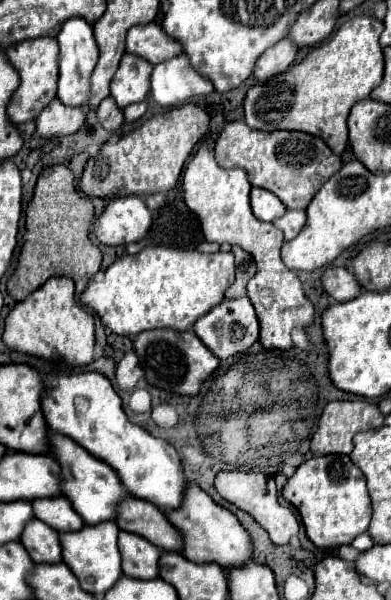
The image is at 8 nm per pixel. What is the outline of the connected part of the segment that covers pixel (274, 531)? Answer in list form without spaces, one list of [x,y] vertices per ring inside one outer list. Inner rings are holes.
[[[220,471],[214,479],[214,487],[216,491],[226,499],[230,501],[232,505],[236,505],[238,509],[250,513],[254,517],[256,523],[260,523],[272,543],[276,545],[286,545],[290,543],[290,539],[294,535],[298,535],[298,519],[296,515],[292,513],[292,509],[280,505],[278,501],[278,491],[276,491],[276,483],[274,483],[274,477],[270,475],[262,475],[262,473],[242,473],[242,471]]]

